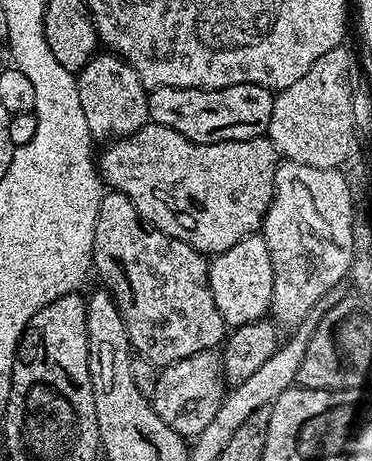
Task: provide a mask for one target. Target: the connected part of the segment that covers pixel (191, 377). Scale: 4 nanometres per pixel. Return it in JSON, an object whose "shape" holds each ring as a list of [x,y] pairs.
{"shape":[[[219,352],[195,353],[186,359],[178,359],[173,365],[165,365],[159,370],[157,387],[150,398],[152,409],[179,437],[194,439],[206,431],[210,419],[218,411],[226,392],[222,380],[222,357]]]}

